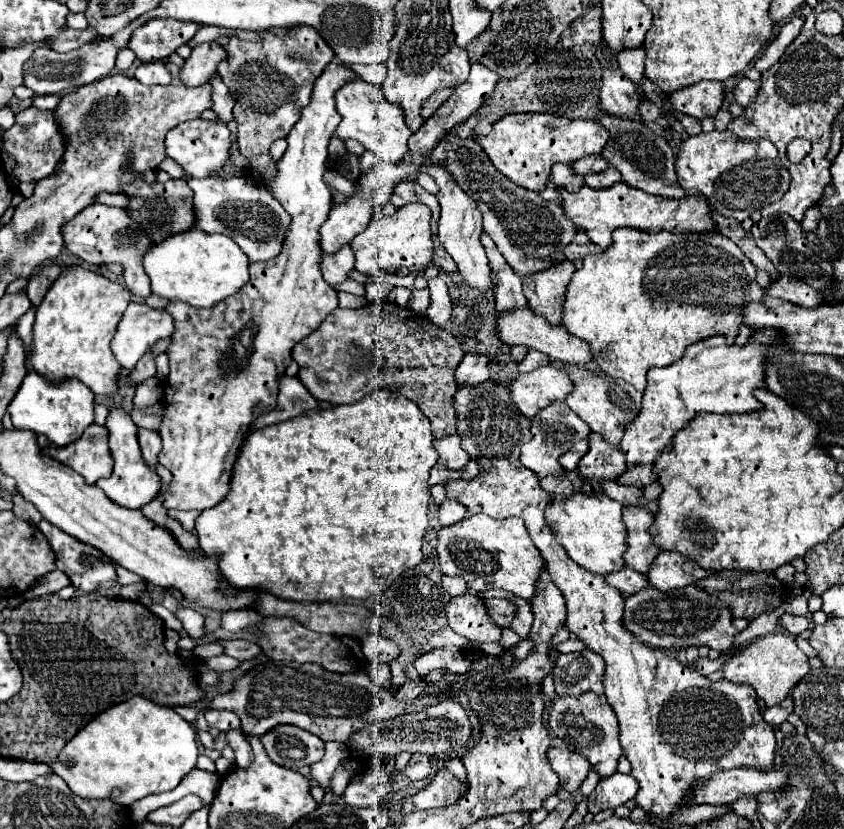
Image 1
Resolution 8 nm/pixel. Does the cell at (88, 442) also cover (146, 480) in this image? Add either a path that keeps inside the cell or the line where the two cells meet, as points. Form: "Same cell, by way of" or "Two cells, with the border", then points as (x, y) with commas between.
Two cells, with the border (95, 484), (99, 479), (110, 477), (114, 469), (114, 459), (112, 458), (108, 442), (110, 433), (106, 426)

